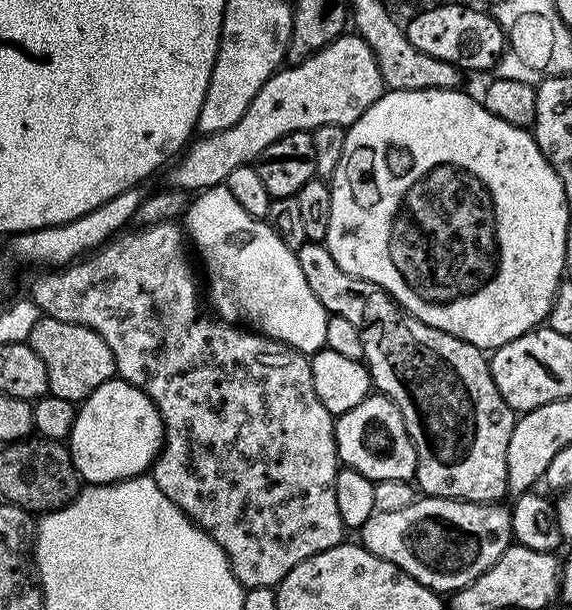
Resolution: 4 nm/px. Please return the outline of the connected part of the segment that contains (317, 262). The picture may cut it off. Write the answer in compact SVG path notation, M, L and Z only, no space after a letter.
M305 242L296 253L304 280L308 280L312 296L320 300L327 315L344 316L344 320L349 320L356 332L360 332L360 344L364 344L362 358L370 371L373 389L385 394L394 401L396 408L400 408L404 428L408 428L418 457L414 473L417 489L435 498L501 503L502 497L508 494L508 460L516 411L506 403L504 396L500 396L496 380L492 380L489 357L479 346L416 320L416 316L399 306L384 288L344 272L323 243Z

